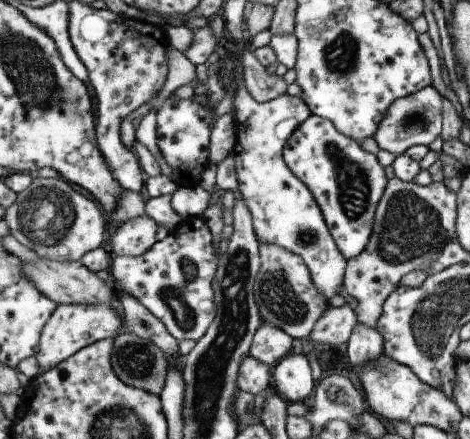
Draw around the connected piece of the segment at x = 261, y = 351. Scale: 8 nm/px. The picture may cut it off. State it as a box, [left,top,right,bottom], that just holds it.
[249,323,292,366]

